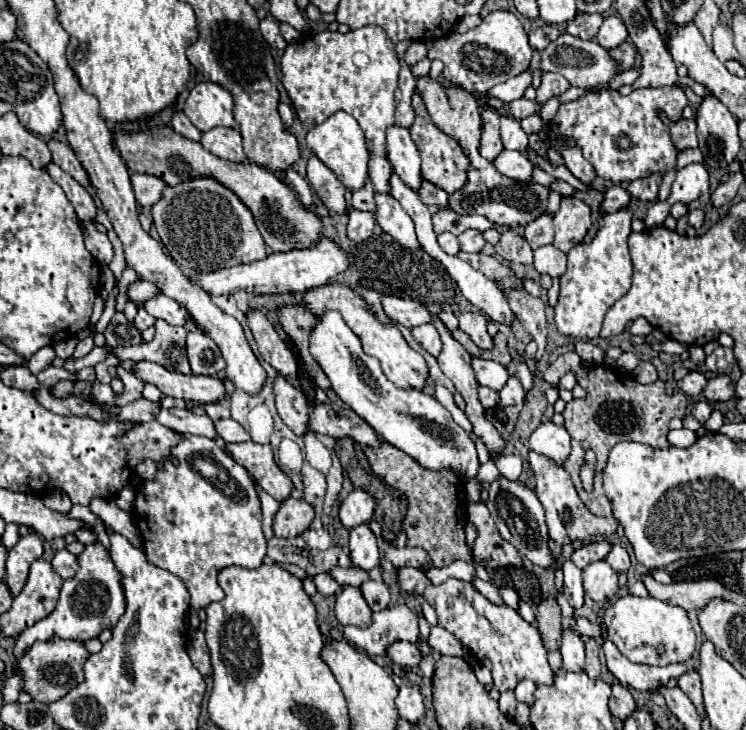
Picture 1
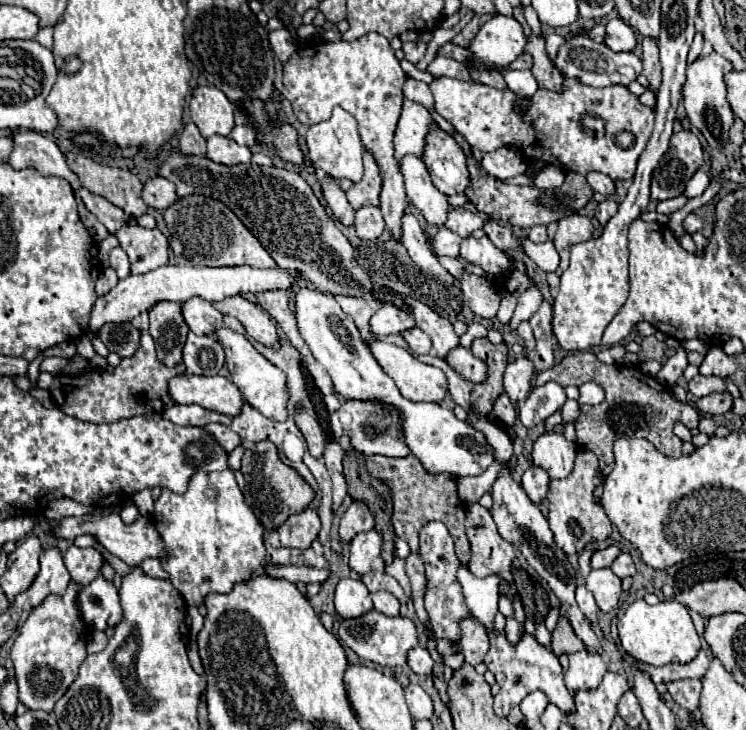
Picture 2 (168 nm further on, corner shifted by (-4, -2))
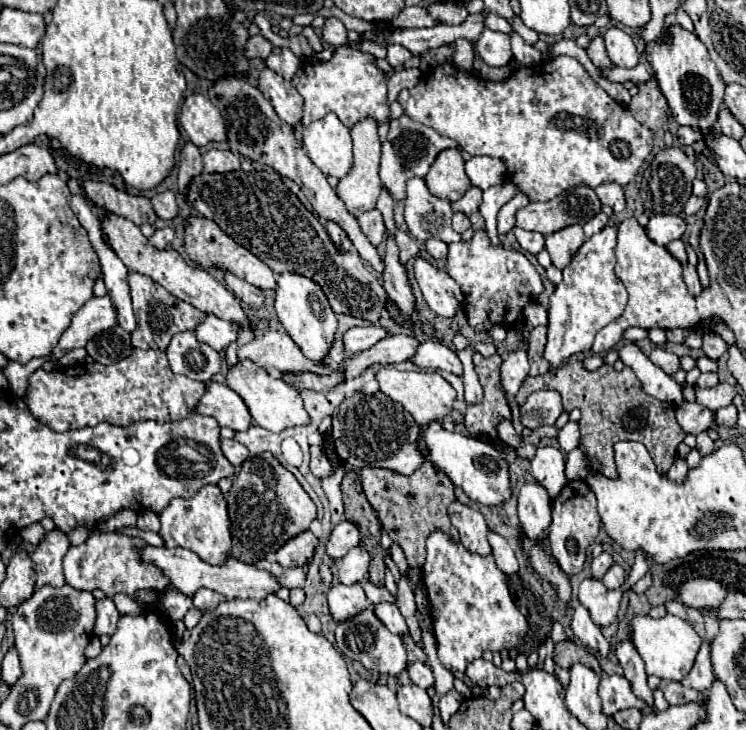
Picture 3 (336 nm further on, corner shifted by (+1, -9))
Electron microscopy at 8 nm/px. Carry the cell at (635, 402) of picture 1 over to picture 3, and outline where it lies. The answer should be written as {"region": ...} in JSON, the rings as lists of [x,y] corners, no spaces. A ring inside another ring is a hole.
{"region":[[[581,361],[565,363],[557,369],[547,371],[545,375],[527,377],[519,393],[515,395],[515,401],[521,407],[531,393],[541,389],[553,389],[561,393],[565,411],[571,411],[573,407],[581,411],[579,449],[589,455],[591,469],[595,473],[601,473],[609,479],[617,479],[613,445],[617,441],[629,441],[629,439],[641,441],[649,449],[649,453],[655,457],[655,465],[661,475],[665,475],[667,469],[673,465],[677,455],[677,445],[685,437],[685,431],[679,427],[675,419],[675,407],[647,395],[641,389],[641,383],[631,367],[625,367],[623,371],[615,371],[611,365],[601,365],[597,371],[591,373],[581,365]]]}

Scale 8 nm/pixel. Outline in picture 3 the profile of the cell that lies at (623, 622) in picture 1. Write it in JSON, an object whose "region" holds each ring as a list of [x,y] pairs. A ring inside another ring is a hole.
{"region":[[[671,613],[661,619],[651,619],[649,615],[635,615],[631,621],[631,641],[637,647],[641,659],[645,661],[647,675],[669,681],[683,681],[683,677],[691,671],[697,651],[701,647],[701,637],[695,633],[695,629],[687,621]]]}

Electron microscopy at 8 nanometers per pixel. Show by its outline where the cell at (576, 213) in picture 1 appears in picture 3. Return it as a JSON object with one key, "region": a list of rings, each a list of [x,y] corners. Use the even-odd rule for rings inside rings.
{"region":[[[571,225],[545,237],[545,249],[557,269],[567,267],[567,263],[583,243],[585,243],[585,233],[581,225]]]}

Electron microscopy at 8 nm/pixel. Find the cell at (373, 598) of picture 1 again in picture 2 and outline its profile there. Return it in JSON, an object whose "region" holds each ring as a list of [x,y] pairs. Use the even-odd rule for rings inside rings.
{"region":[[[374,592],[372,594],[374,600],[374,608],[386,616],[398,616],[398,608],[400,602],[396,600],[396,596],[392,596],[390,592]]]}

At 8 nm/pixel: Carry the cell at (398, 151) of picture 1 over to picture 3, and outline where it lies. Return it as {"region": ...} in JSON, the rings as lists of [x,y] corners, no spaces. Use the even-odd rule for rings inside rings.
{"region":[[[411,179],[411,183],[407,183],[405,223],[415,239],[425,241],[435,237],[447,244],[461,241],[461,235],[451,227],[451,217],[451,205],[439,197],[433,197],[423,179]]]}

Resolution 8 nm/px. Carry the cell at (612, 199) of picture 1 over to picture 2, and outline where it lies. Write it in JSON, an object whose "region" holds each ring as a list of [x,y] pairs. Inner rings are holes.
{"region":[[[612,198],[602,200],[602,202],[598,204],[598,208],[596,208],[596,218],[598,218],[598,222],[604,226],[604,224],[616,214],[616,210],[618,210],[618,202],[616,202],[616,200],[612,200]]]}

